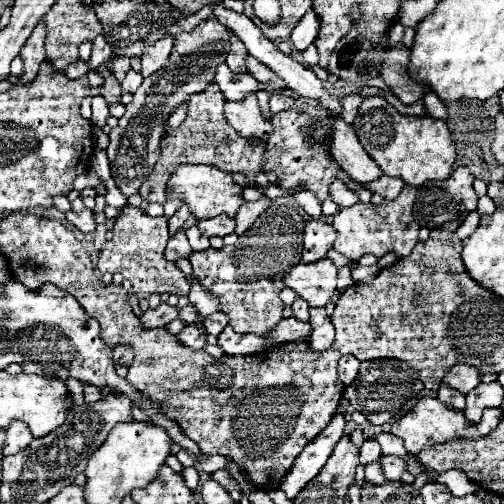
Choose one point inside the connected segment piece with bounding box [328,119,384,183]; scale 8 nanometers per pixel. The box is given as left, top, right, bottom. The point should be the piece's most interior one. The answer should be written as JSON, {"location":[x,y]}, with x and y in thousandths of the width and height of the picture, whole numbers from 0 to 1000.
{"location":[687,296]}

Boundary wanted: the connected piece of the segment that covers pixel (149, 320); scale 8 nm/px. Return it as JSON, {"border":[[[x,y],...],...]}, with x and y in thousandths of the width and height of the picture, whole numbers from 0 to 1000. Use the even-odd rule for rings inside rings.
{"border":[[[317,601],[310,613],[286,617],[286,625],[278,629],[278,641],[282,641],[290,653],[325,649],[325,645],[333,645],[337,637],[345,637],[345,633],[353,629],[353,621],[357,621],[353,609],[333,605],[333,601]]]}

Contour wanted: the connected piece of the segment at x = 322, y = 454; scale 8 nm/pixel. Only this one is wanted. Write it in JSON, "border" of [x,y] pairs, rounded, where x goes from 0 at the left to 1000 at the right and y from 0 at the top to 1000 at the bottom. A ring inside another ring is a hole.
{"border":[[[667,819],[659,835],[647,843],[647,851],[603,891],[603,899],[563,942],[563,954],[556,962],[556,970],[567,978],[571,990],[587,986],[587,978],[607,958],[615,958],[619,946],[627,946],[631,935],[647,923],[659,891],[667,887],[667,875],[675,875],[683,859],[683,847],[687,847],[687,827],[679,819]]]}

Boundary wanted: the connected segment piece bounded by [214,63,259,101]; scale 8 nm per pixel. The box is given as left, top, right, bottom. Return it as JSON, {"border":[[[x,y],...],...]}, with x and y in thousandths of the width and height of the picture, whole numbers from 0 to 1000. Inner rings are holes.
{"border":[[[437,125],[429,137],[429,157],[425,157],[437,177],[444,181],[452,200],[476,200],[492,187],[510,185],[514,163],[492,145],[464,149],[448,125]],[[476,153],[480,159],[476,161]]]}

